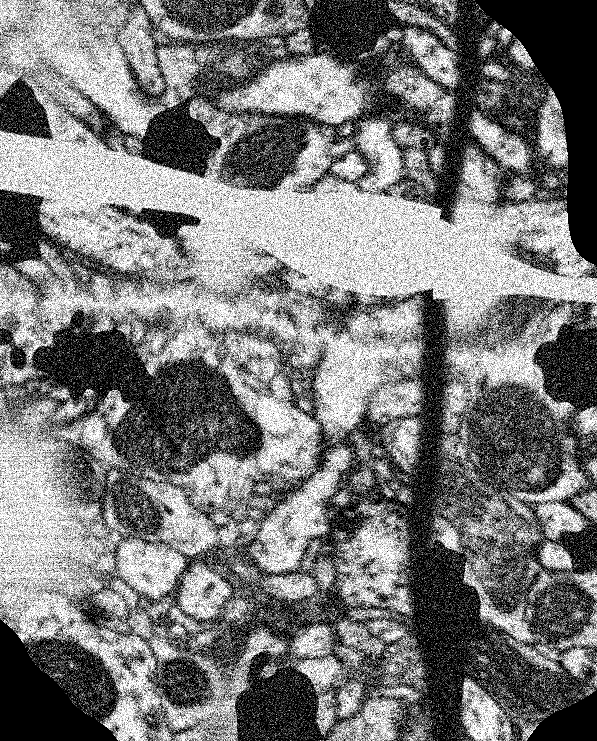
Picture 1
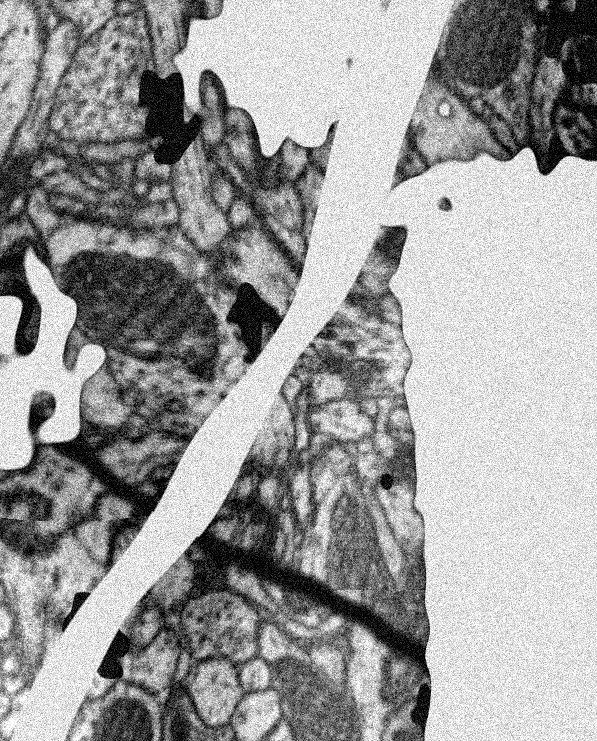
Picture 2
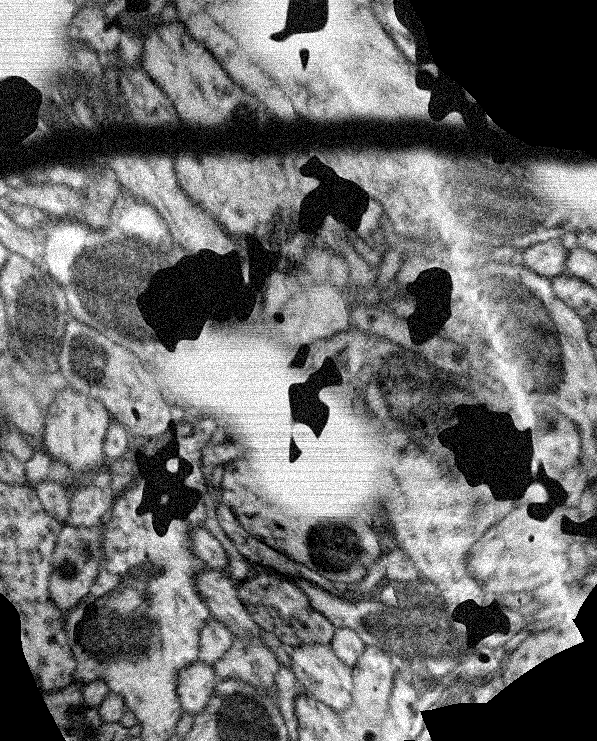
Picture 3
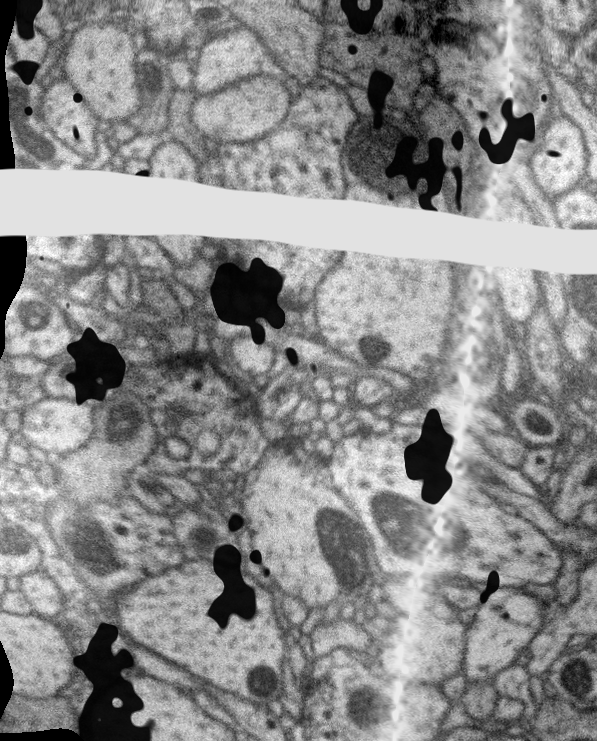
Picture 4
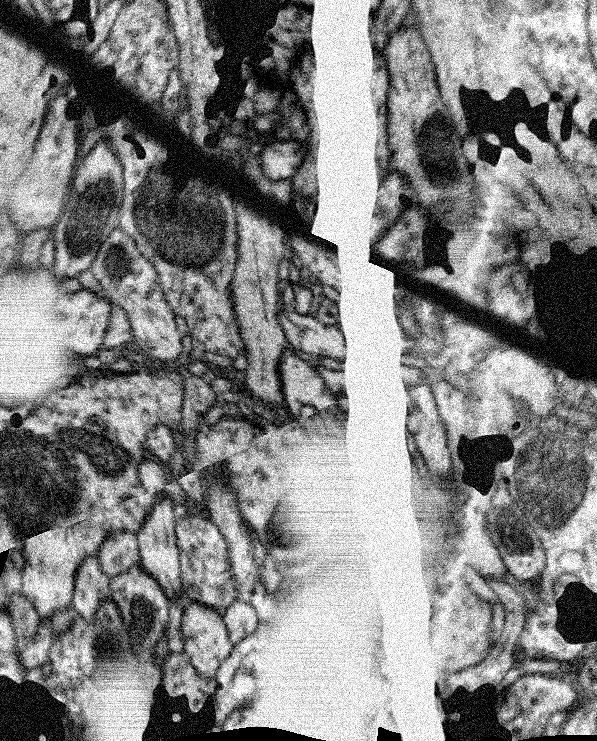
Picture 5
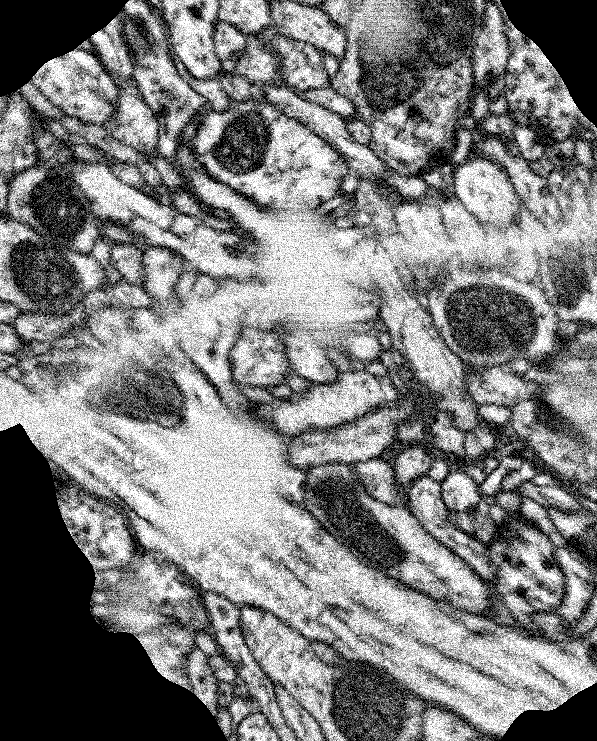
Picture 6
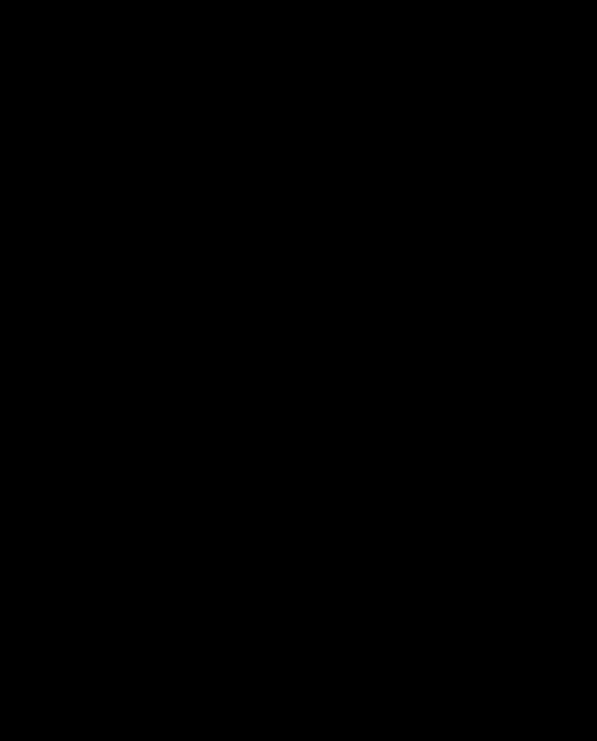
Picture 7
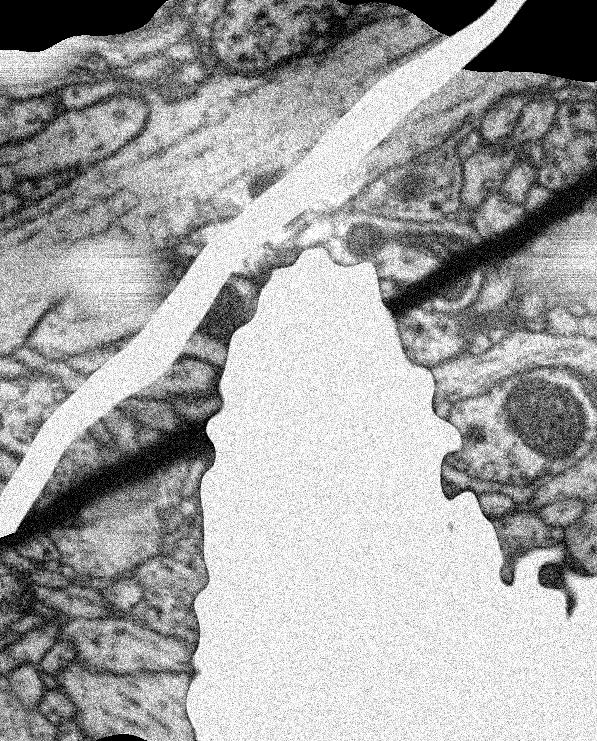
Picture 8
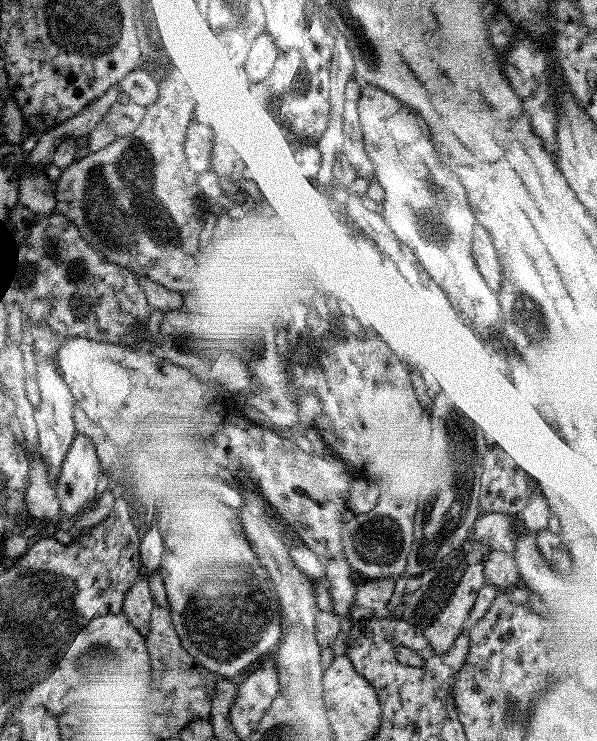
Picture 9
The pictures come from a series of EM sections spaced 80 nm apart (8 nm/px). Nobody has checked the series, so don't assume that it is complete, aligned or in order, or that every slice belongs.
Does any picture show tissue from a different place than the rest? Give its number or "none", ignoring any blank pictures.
4

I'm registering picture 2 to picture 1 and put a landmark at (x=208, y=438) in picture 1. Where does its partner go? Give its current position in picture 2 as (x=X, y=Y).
(x=168, y=345)

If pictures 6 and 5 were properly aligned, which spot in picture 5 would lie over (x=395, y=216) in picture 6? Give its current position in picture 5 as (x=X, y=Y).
(x=180, y=360)

